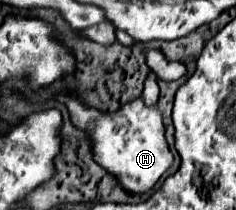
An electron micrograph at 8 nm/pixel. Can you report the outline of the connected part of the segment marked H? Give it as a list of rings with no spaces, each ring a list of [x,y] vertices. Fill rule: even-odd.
[[[58,97],[66,103],[72,123],[88,133],[94,147],[94,159],[106,171],[118,177],[118,183],[128,193],[144,193],[156,185],[156,181],[172,165],[172,153],[164,139],[162,115],[156,107],[144,105],[142,99],[134,99],[116,113],[100,113],[96,109],[86,109],[72,97]]]

